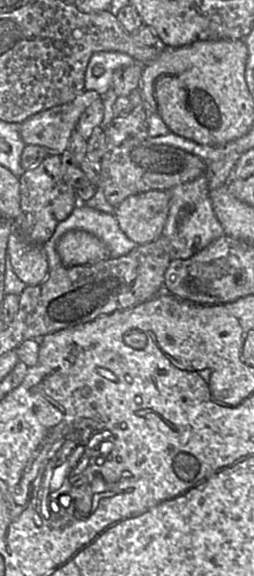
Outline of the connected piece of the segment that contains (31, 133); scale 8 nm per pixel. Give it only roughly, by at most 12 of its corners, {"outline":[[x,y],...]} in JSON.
{"outline":[[100,97],[69,103],[21,123],[26,145],[62,155],[81,114]]}

